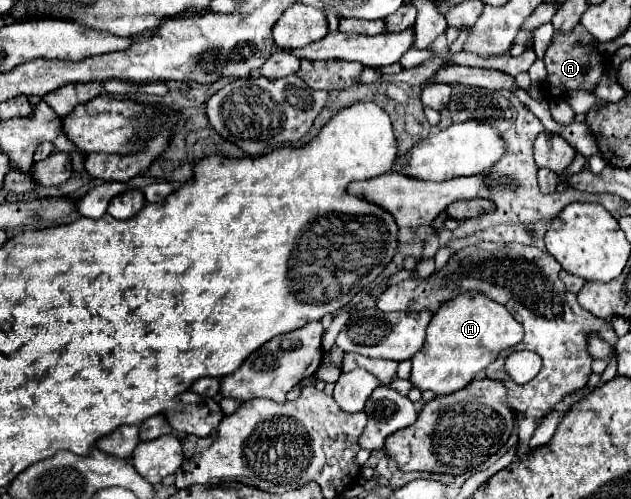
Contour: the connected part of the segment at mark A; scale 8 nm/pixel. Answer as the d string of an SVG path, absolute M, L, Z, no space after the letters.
M576 25L576 29L570 35L554 33L552 45L548 47L548 51L544 55L544 63L546 63L546 69L548 69L548 79L542 87L544 87L544 93L552 99L558 99L558 97L562 97L562 95L566 95L568 91L574 91L574 89L594 91L600 75L608 69L608 57L606 55L590 51L588 47L578 45L578 41L588 43L588 41L594 41L594 37L582 25Z

